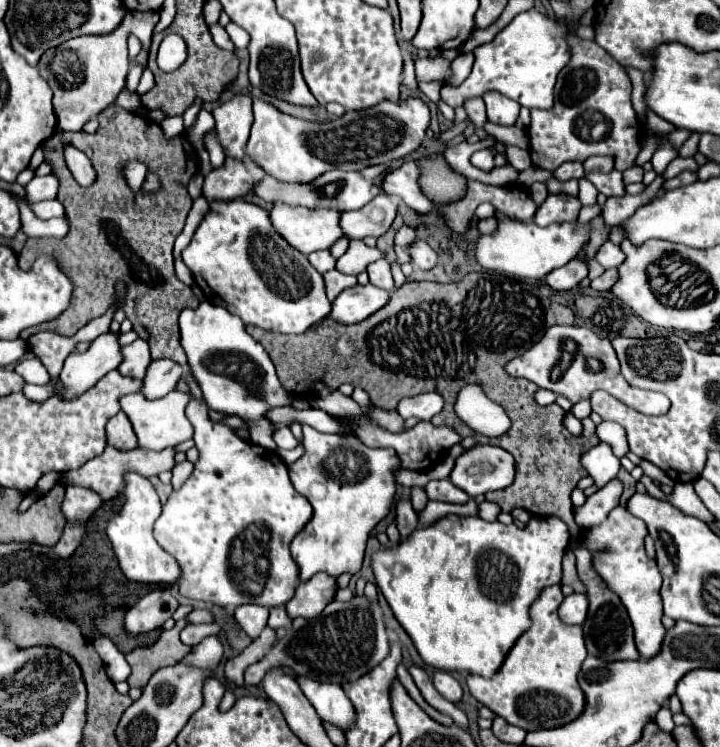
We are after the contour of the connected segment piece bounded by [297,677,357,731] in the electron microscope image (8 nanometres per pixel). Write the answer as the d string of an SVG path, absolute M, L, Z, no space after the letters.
M297 677L297 681L299 681L305 697L315 707L317 715L325 723L331 723L331 725L339 727L341 731L349 729L355 723L355 719L357 719L355 707L349 701L349 697L345 695L341 685L325 685L319 681L309 681L309 677Z

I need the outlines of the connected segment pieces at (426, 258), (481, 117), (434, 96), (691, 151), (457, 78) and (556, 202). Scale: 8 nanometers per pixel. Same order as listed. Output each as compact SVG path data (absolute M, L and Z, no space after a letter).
M415 239L409 245L409 255L411 255L411 263L419 269L431 269L437 265L437 253L421 239Z
M475 97L473 101L465 101L465 105L463 105L463 107L467 109L467 115L469 115L469 119L473 121L473 125L475 125L475 127L479 127L479 129L483 129L485 121L487 121L483 99Z
M419 81L417 83L419 85L419 89L421 89L421 93L427 97L427 99L431 99L435 105L441 101L441 95L439 95L439 89L441 89L441 83L439 81L431 81L431 83L425 83L425 81Z
M693 133L693 135L679 147L679 155L695 155L695 153L697 153L697 145L699 145L699 135Z
M467 53L467 55L457 55L457 59L453 59L453 65L451 65L451 79L447 81L447 85L461 85L461 81L465 81L465 77L469 75L469 69L473 65L473 55Z
M555 193L545 199L545 203L537 209L535 213L535 223L545 227L551 223L561 223L561 221L573 221L577 219L581 209L581 201L577 197L565 195L565 193Z

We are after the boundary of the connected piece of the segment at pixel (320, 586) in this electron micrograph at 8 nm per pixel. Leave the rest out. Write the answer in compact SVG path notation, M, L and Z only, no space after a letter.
M315 573L297 585L295 597L285 605L291 619L317 617L335 597L337 581L329 573Z

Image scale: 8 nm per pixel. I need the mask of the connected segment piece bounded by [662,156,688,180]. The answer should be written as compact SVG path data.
M677 156L673 161L671 161L666 170L662 173L662 177L665 180L671 179L686 169L688 169L687 158Z

